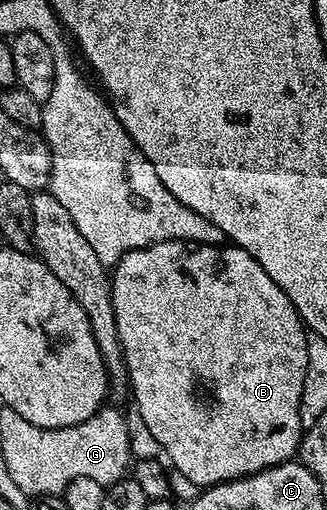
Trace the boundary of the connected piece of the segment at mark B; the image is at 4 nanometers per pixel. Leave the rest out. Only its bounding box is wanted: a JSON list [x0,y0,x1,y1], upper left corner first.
[110,240,308,486]

